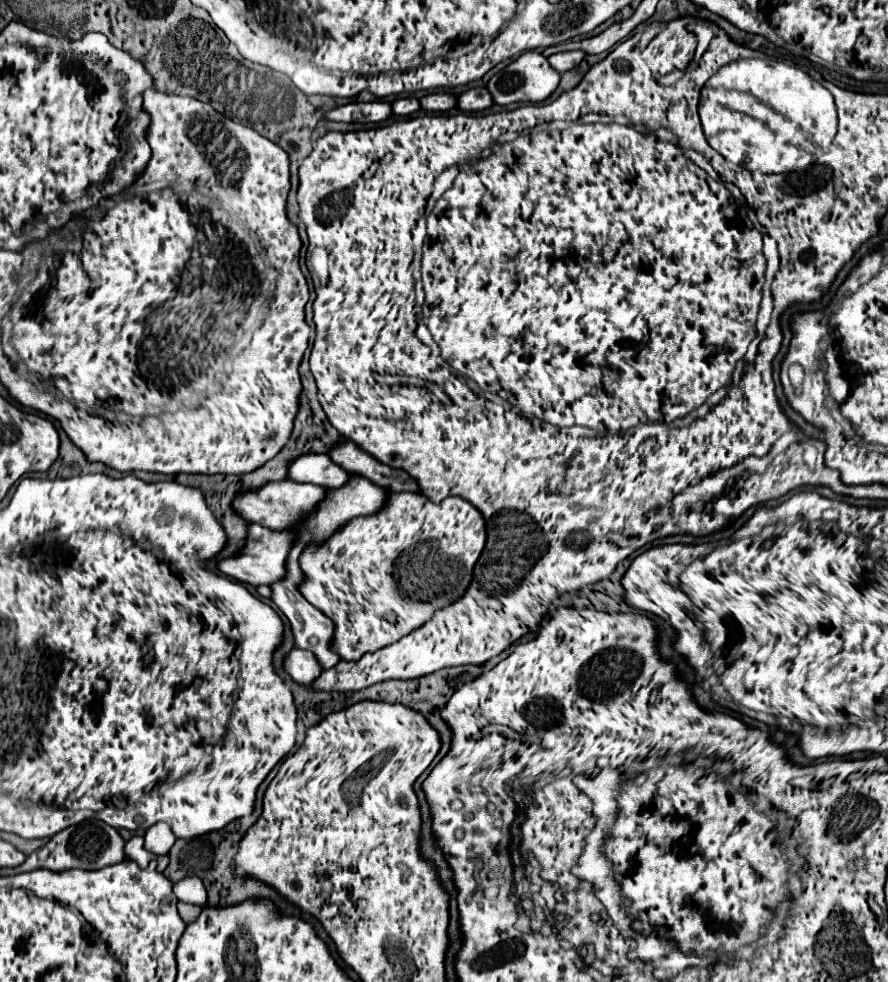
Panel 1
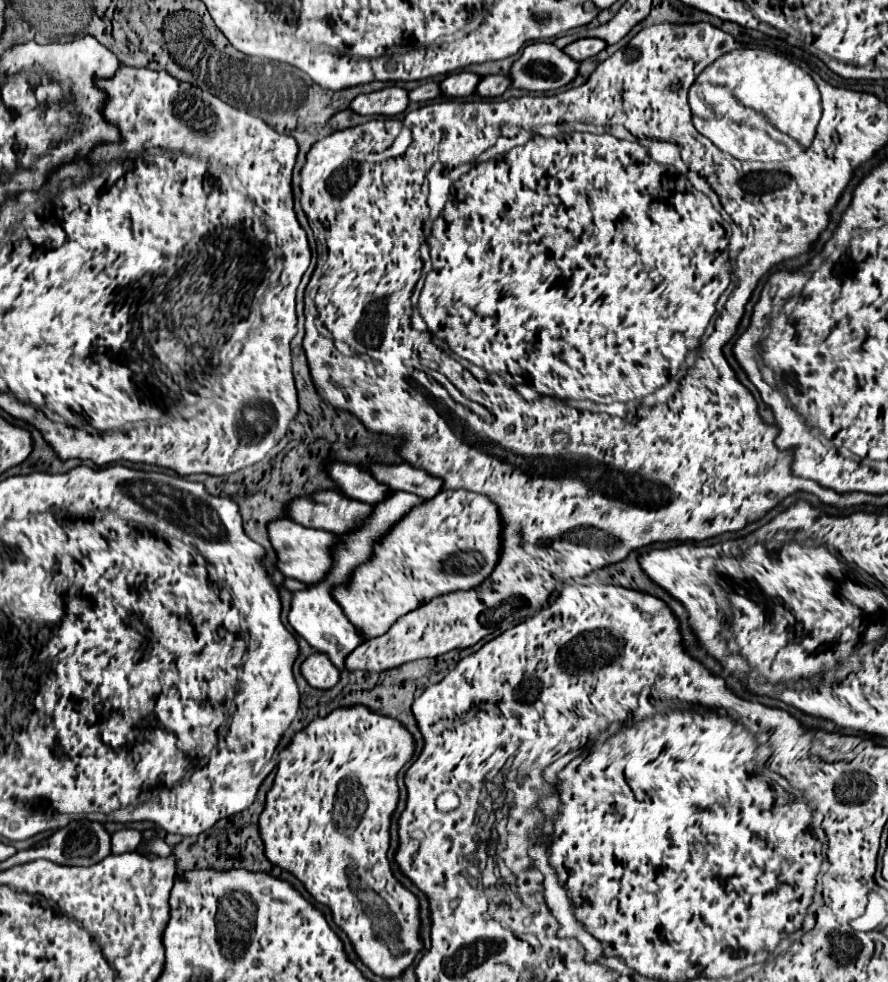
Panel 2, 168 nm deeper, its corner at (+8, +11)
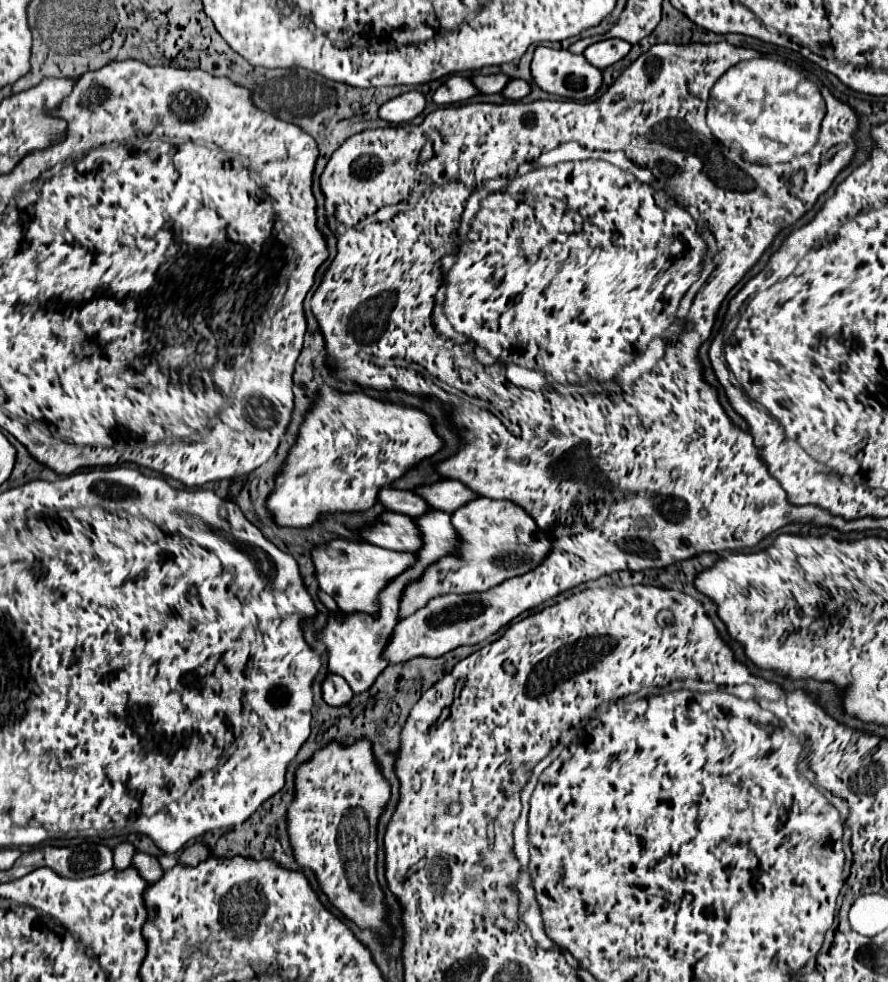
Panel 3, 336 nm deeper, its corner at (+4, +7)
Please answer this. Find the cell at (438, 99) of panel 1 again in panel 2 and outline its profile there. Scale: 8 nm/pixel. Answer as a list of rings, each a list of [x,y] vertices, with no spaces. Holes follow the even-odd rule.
[[[460,72],[460,74],[448,76],[448,78],[442,82],[440,88],[442,88],[444,96],[456,96],[456,98],[462,98],[462,96],[474,94],[478,82],[480,82],[480,76],[478,76],[478,74],[472,74],[472,72]]]

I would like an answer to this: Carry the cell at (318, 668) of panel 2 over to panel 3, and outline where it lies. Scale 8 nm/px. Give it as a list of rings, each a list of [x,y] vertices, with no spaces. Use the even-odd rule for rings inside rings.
[[[328,674],[322,682],[322,696],[330,706],[340,706],[340,704],[348,704],[354,692],[348,688],[348,682],[342,676]]]

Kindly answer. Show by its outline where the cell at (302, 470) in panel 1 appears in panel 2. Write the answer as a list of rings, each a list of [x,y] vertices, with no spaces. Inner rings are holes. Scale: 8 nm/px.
[[[330,464],[328,474],[338,482],[344,494],[348,494],[354,500],[378,504],[390,494],[390,488],[386,484],[378,482],[368,470],[362,470],[352,464]]]

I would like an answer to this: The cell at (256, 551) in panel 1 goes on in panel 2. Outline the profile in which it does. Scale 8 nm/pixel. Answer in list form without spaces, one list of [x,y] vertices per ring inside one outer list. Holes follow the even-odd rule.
[[[276,520],[268,524],[270,540],[278,552],[278,568],[284,576],[296,578],[304,584],[318,584],[332,570],[332,548],[340,542],[334,532],[304,528],[292,520]]]

